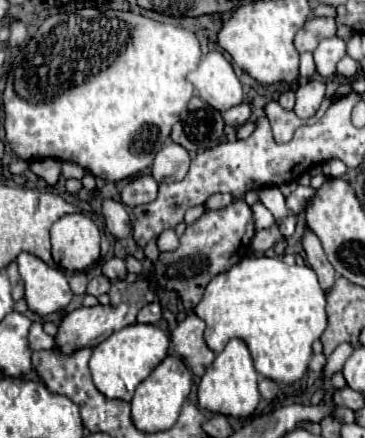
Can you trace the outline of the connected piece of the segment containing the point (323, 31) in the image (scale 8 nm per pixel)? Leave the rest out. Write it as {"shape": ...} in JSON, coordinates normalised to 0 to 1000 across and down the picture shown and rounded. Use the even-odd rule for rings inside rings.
{"shape":[[[849,41],[811,78],[805,105],[827,119],[860,119],[871,96],[888,87],[921,82],[921,46],[915,41]]]}

